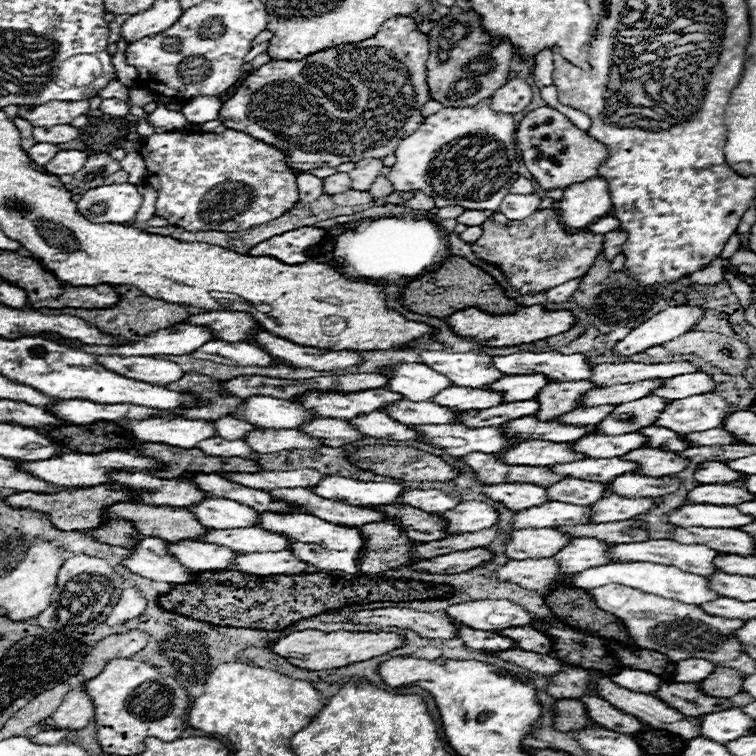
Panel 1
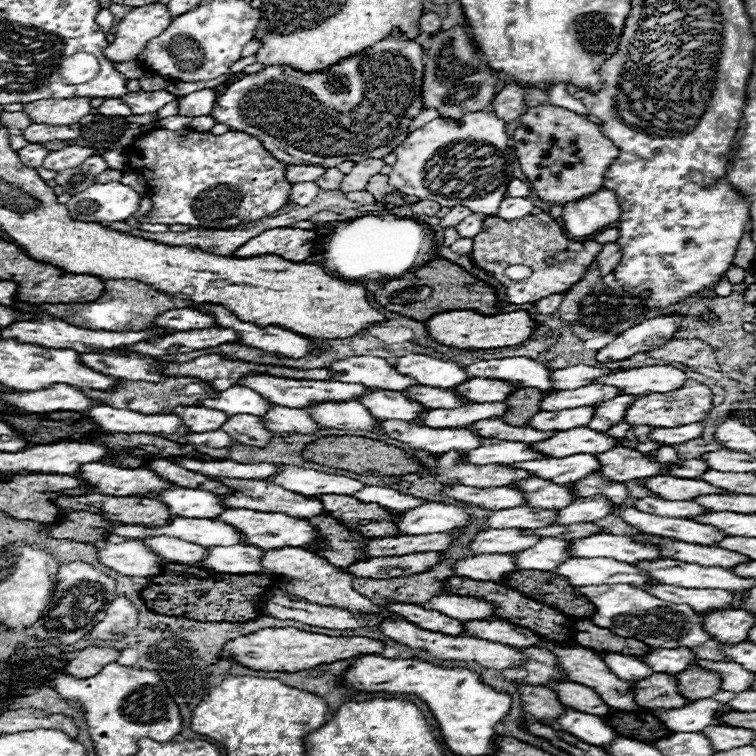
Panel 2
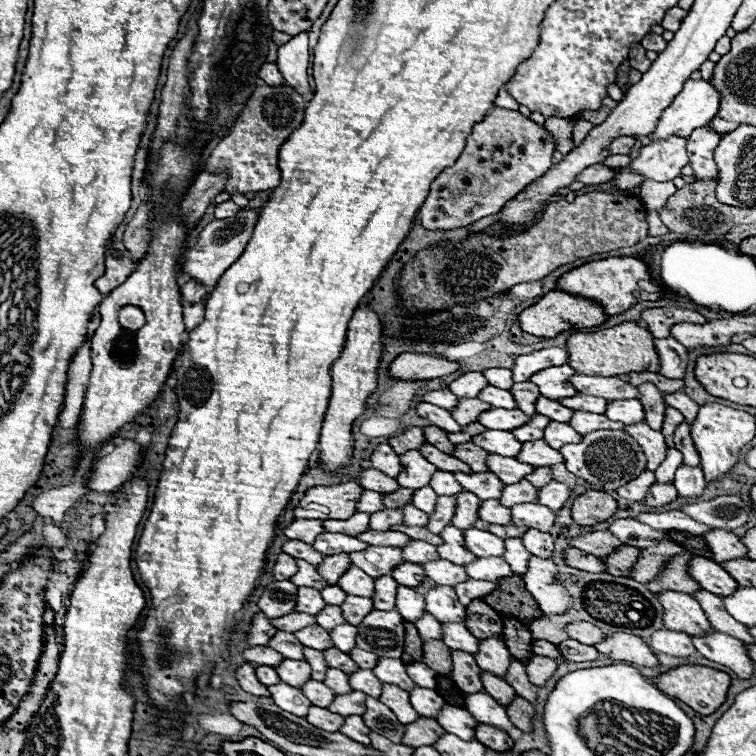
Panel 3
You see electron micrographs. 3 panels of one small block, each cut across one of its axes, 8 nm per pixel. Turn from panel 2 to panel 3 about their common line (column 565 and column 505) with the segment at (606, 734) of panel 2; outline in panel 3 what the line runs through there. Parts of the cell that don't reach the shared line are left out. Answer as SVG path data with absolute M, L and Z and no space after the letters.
M474 692L474 694L466 694L466 710L484 724L508 730L512 728L510 718L506 716L506 708L502 704L498 704L490 694L486 692Z

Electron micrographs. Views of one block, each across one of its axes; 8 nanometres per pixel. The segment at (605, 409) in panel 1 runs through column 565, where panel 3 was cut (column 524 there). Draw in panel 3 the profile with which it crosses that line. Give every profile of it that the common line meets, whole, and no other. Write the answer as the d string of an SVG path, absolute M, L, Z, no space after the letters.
M492 408L480 414L476 420L488 430L514 430L516 426L524 426L524 422L530 422L530 416L520 412L518 408L514 410L504 410L504 408Z

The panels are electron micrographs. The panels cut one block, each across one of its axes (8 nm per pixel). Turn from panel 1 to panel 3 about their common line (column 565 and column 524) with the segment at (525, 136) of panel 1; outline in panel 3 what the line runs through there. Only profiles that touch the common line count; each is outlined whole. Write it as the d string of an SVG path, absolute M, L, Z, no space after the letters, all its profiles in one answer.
M494 106L494 110L490 110L486 114L486 118L482 122L478 122L474 126L474 130L470 132L470 136L466 140L466 148L460 154L460 158L452 166L442 170L440 176L432 182L430 194L428 194L426 202L422 204L416 218L428 230L454 230L454 228L468 226L480 218L500 212L508 200L512 200L530 182L534 182L536 178L542 178L550 170L556 144L558 144L556 138L544 126L538 126L536 122L532 122L530 118L522 116L516 110L506 110L506 108Z

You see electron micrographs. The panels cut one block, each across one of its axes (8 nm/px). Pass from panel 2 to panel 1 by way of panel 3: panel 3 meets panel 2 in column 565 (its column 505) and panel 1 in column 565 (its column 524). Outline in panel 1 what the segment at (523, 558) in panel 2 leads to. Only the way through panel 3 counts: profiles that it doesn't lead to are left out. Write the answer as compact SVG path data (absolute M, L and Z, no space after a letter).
M576 538L570 546L560 550L554 558L560 558L564 562L564 570L580 572L588 570L592 566L606 566L612 560L608 558L608 542L596 540L596 538Z

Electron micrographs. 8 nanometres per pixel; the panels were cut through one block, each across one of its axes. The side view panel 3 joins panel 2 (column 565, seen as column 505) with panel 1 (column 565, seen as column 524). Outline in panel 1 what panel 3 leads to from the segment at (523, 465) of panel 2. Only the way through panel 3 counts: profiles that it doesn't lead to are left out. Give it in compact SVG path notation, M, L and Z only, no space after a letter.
M586 458L552 466L556 474L564 474L566 478L592 478L592 482L612 482L614 478L634 472L636 468L636 462L628 462L622 458Z

